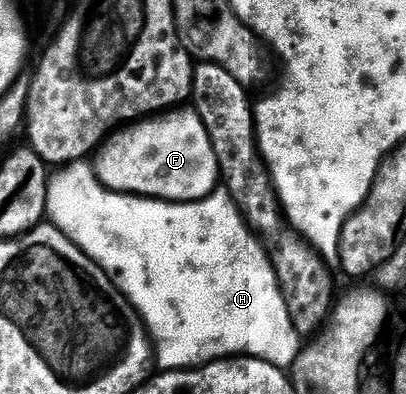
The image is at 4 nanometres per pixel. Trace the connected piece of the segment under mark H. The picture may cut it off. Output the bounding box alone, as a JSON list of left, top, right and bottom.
[47,162,303,370]

